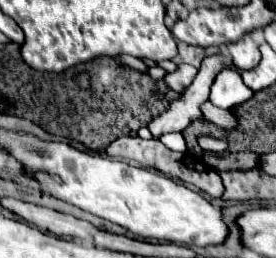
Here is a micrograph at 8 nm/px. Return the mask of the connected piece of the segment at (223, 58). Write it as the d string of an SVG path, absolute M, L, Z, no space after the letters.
M226 50L214 56L206 56L202 60L202 66L194 82L182 92L182 98L178 102L174 100L162 116L158 116L148 124L148 130L152 132L152 136L160 138L166 132L182 132L190 124L190 120L200 118L202 116L200 106L210 100L210 86L212 86L212 80L216 78L216 72L228 66L232 66L232 58Z

